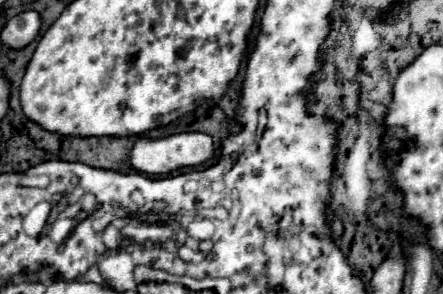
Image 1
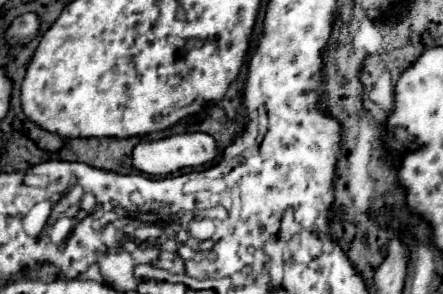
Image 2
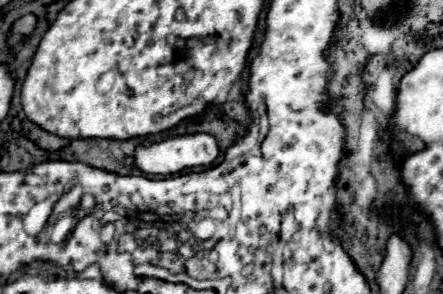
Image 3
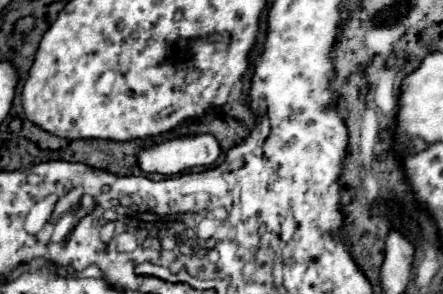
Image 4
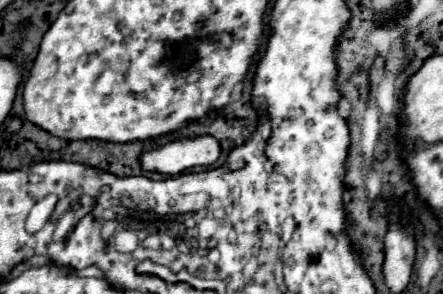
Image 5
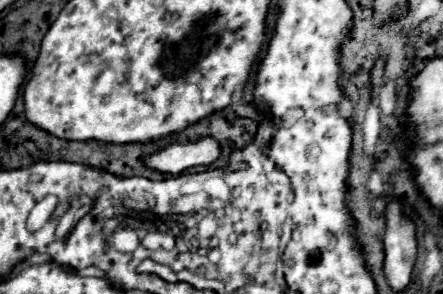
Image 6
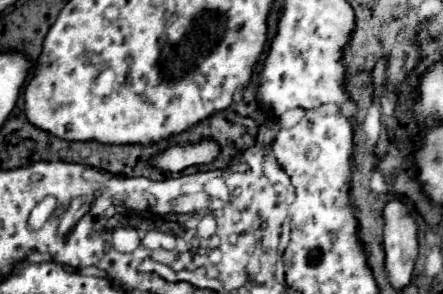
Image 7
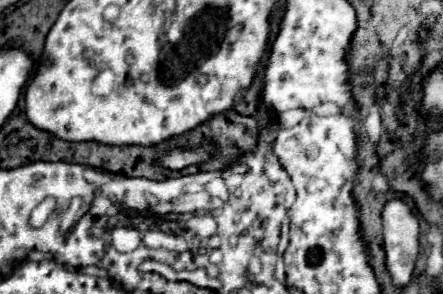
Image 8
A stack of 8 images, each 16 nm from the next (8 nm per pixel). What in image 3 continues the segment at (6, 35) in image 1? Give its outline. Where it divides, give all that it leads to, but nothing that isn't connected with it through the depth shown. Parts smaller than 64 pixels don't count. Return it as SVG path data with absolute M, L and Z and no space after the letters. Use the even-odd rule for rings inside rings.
M28 14L28 16L22 16L22 18L18 18L14 22L12 34L16 34L16 36L28 36L28 34L32 34L34 28L36 28L36 18L32 14Z

